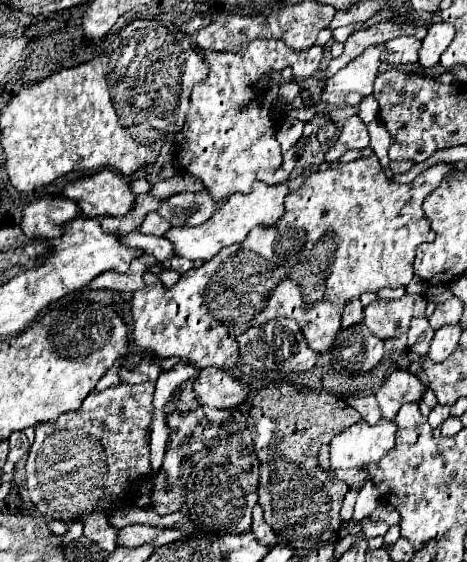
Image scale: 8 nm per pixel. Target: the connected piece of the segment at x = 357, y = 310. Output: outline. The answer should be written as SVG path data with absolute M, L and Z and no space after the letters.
M354 298L354 300L350 300L348 304L346 304L346 308L344 308L344 312L342 312L342 328L350 328L350 326L358 326L358 324L362 324L362 314L364 314L364 306L360 304L360 300L358 298Z

